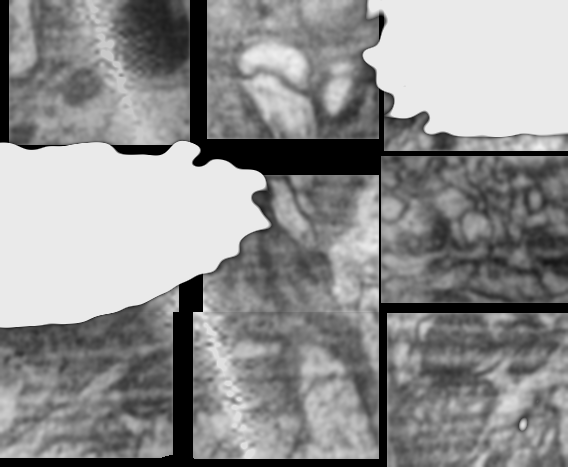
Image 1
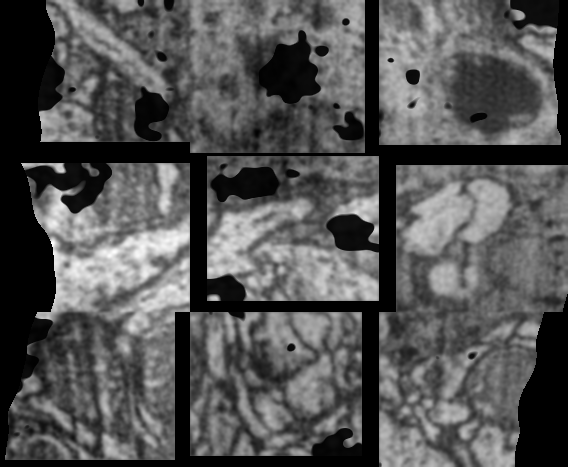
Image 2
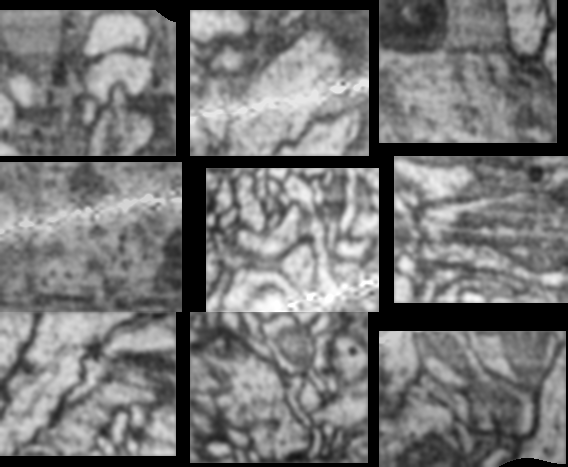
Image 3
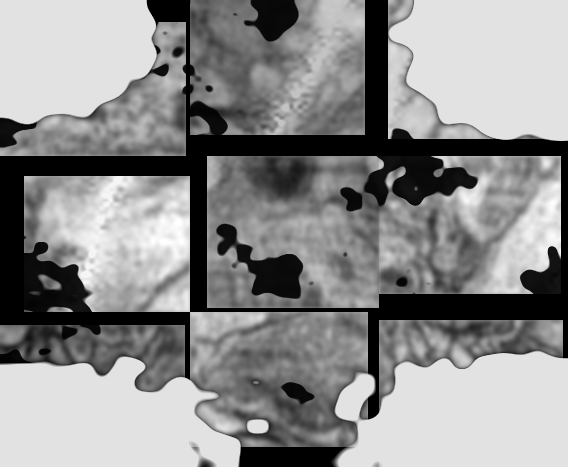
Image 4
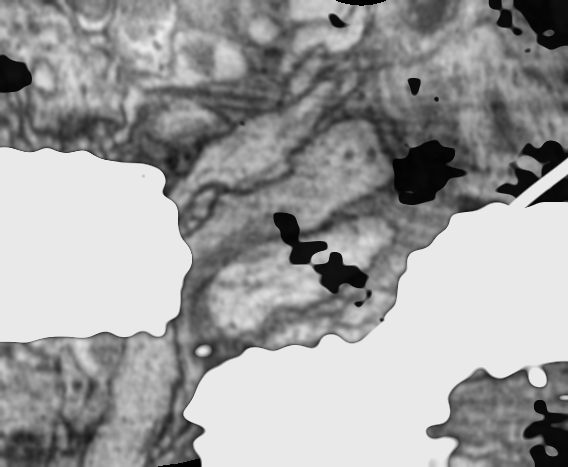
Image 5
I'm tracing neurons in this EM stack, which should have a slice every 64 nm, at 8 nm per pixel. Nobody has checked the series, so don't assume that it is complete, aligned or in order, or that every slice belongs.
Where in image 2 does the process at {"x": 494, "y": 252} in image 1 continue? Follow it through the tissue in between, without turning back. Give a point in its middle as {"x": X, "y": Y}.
{"x": 284, "y": 438}

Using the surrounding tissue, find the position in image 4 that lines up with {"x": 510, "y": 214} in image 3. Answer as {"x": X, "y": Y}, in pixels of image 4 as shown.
{"x": 294, "y": 345}

